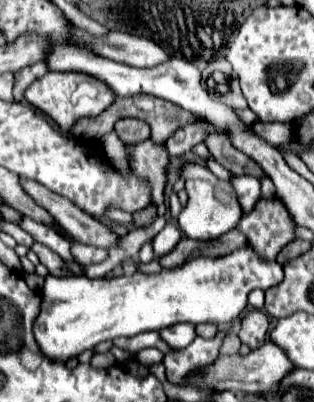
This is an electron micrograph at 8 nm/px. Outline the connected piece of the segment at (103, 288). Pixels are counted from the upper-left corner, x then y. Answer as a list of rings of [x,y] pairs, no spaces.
[[[249,244],[229,256],[197,256],[183,266],[157,274],[131,274],[91,280],[87,276],[45,276],[41,316],[35,324],[35,340],[51,360],[69,360],[103,340],[161,330],[179,322],[227,324],[247,306],[251,290],[269,290],[283,280],[277,260],[261,258]]]

